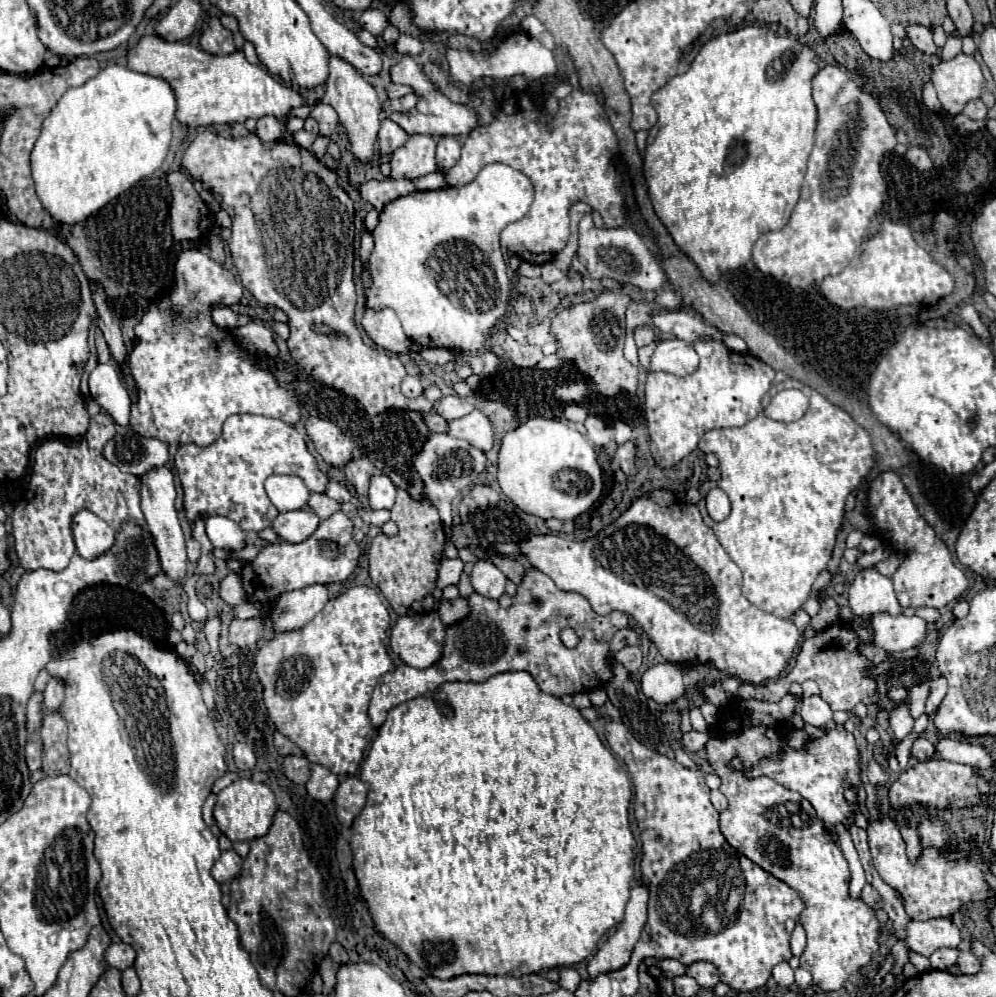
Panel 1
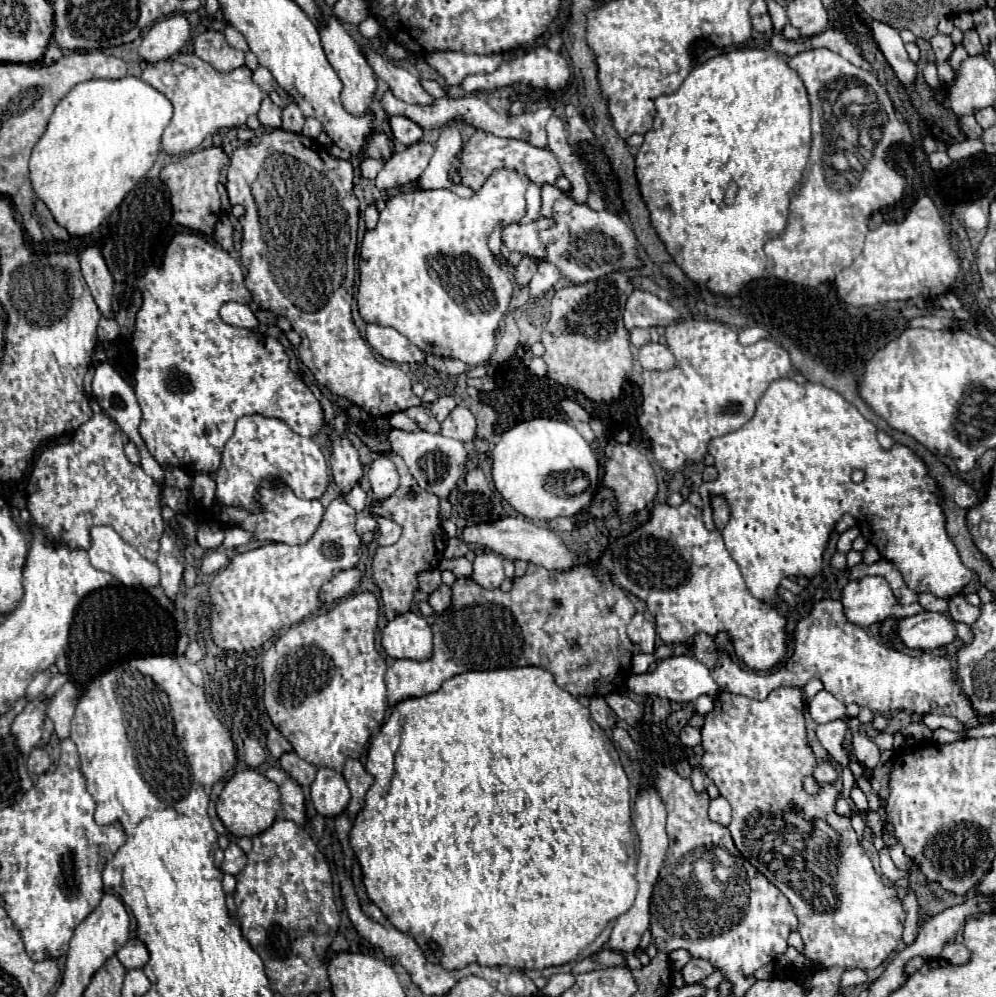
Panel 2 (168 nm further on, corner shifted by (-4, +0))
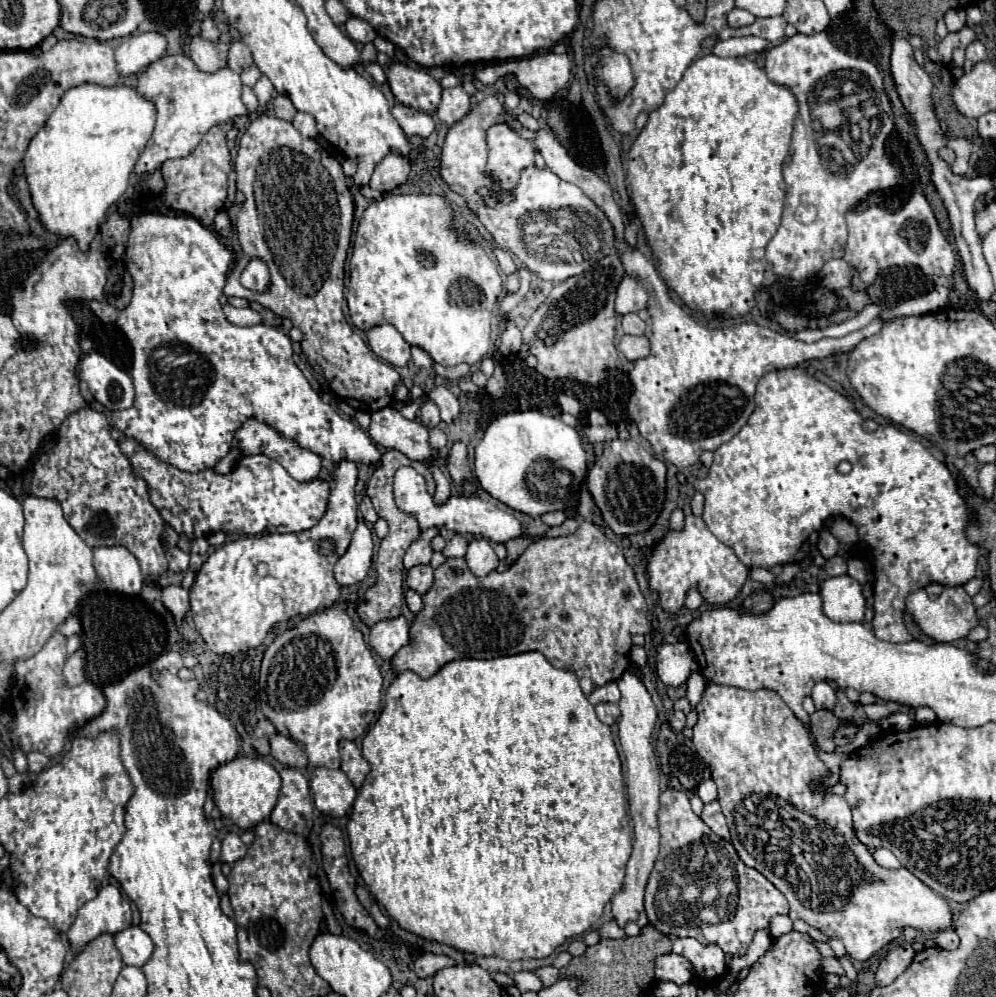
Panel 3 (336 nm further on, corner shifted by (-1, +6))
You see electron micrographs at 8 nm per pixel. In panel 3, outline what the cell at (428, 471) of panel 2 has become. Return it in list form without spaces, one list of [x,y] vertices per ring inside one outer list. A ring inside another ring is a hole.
[[[394,407],[374,411],[368,433],[376,445],[386,449],[398,449],[414,461],[426,463],[430,457],[438,457],[438,453],[432,451],[428,445],[426,427],[418,421],[404,419]]]

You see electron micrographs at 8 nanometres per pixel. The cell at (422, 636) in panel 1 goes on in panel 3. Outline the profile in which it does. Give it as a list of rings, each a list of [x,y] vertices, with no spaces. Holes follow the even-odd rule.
[[[404,615],[390,621],[378,621],[376,625],[370,627],[368,643],[382,659],[392,659],[408,641],[410,625],[404,619]]]

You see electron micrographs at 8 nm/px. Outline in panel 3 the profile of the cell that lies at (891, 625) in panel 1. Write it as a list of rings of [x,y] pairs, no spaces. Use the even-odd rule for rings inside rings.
[[[944,587],[938,599],[930,599],[926,591],[920,589],[908,597],[908,611],[914,615],[916,623],[922,627],[922,631],[928,637],[936,641],[944,641],[944,643],[964,639],[976,625],[980,625],[980,617],[976,613],[976,607],[972,605],[972,597],[964,591],[964,587]]]

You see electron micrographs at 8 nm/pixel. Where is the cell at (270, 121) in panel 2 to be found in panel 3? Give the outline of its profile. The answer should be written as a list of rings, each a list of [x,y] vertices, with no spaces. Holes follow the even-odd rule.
[[[262,75],[262,77],[258,79],[258,83],[254,85],[254,93],[256,93],[260,105],[266,105],[266,103],[274,97],[274,85],[270,83],[270,79],[268,79],[266,75]]]

